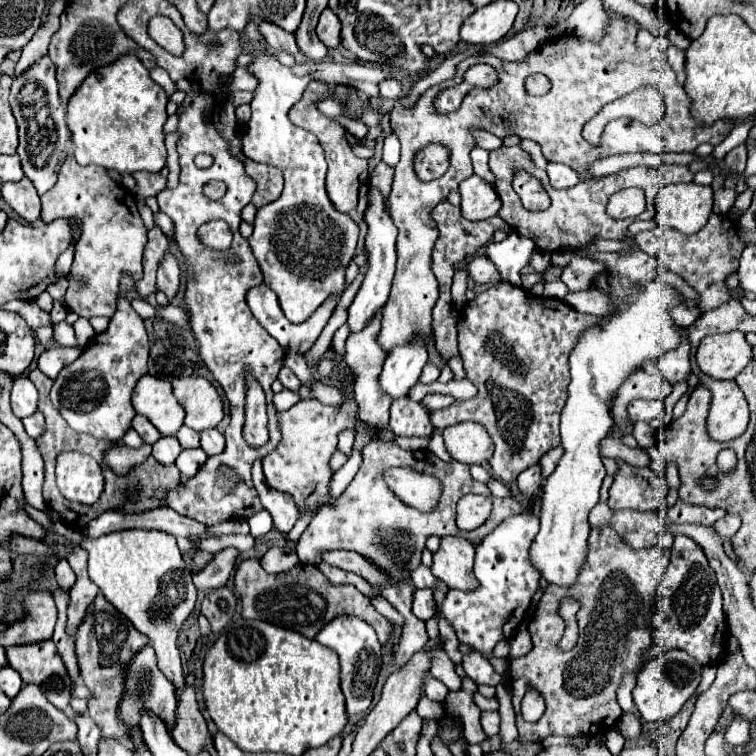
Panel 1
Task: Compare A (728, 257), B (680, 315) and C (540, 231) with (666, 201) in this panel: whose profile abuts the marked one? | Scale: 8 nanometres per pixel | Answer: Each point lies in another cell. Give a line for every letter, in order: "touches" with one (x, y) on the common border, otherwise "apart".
A: touches (695, 232)
B: apart
C: touches (669, 184)

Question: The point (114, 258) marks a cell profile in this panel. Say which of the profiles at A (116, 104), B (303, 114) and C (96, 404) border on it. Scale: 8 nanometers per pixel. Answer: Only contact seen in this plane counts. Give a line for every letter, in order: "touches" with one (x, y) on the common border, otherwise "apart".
A: touches (87, 164)
B: apart
C: touches (118, 290)

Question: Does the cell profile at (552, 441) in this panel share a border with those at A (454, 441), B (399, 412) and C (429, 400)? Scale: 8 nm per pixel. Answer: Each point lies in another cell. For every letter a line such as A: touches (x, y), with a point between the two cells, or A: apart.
A: touches (483, 427)
B: touches (431, 420)
C: touches (444, 407)

